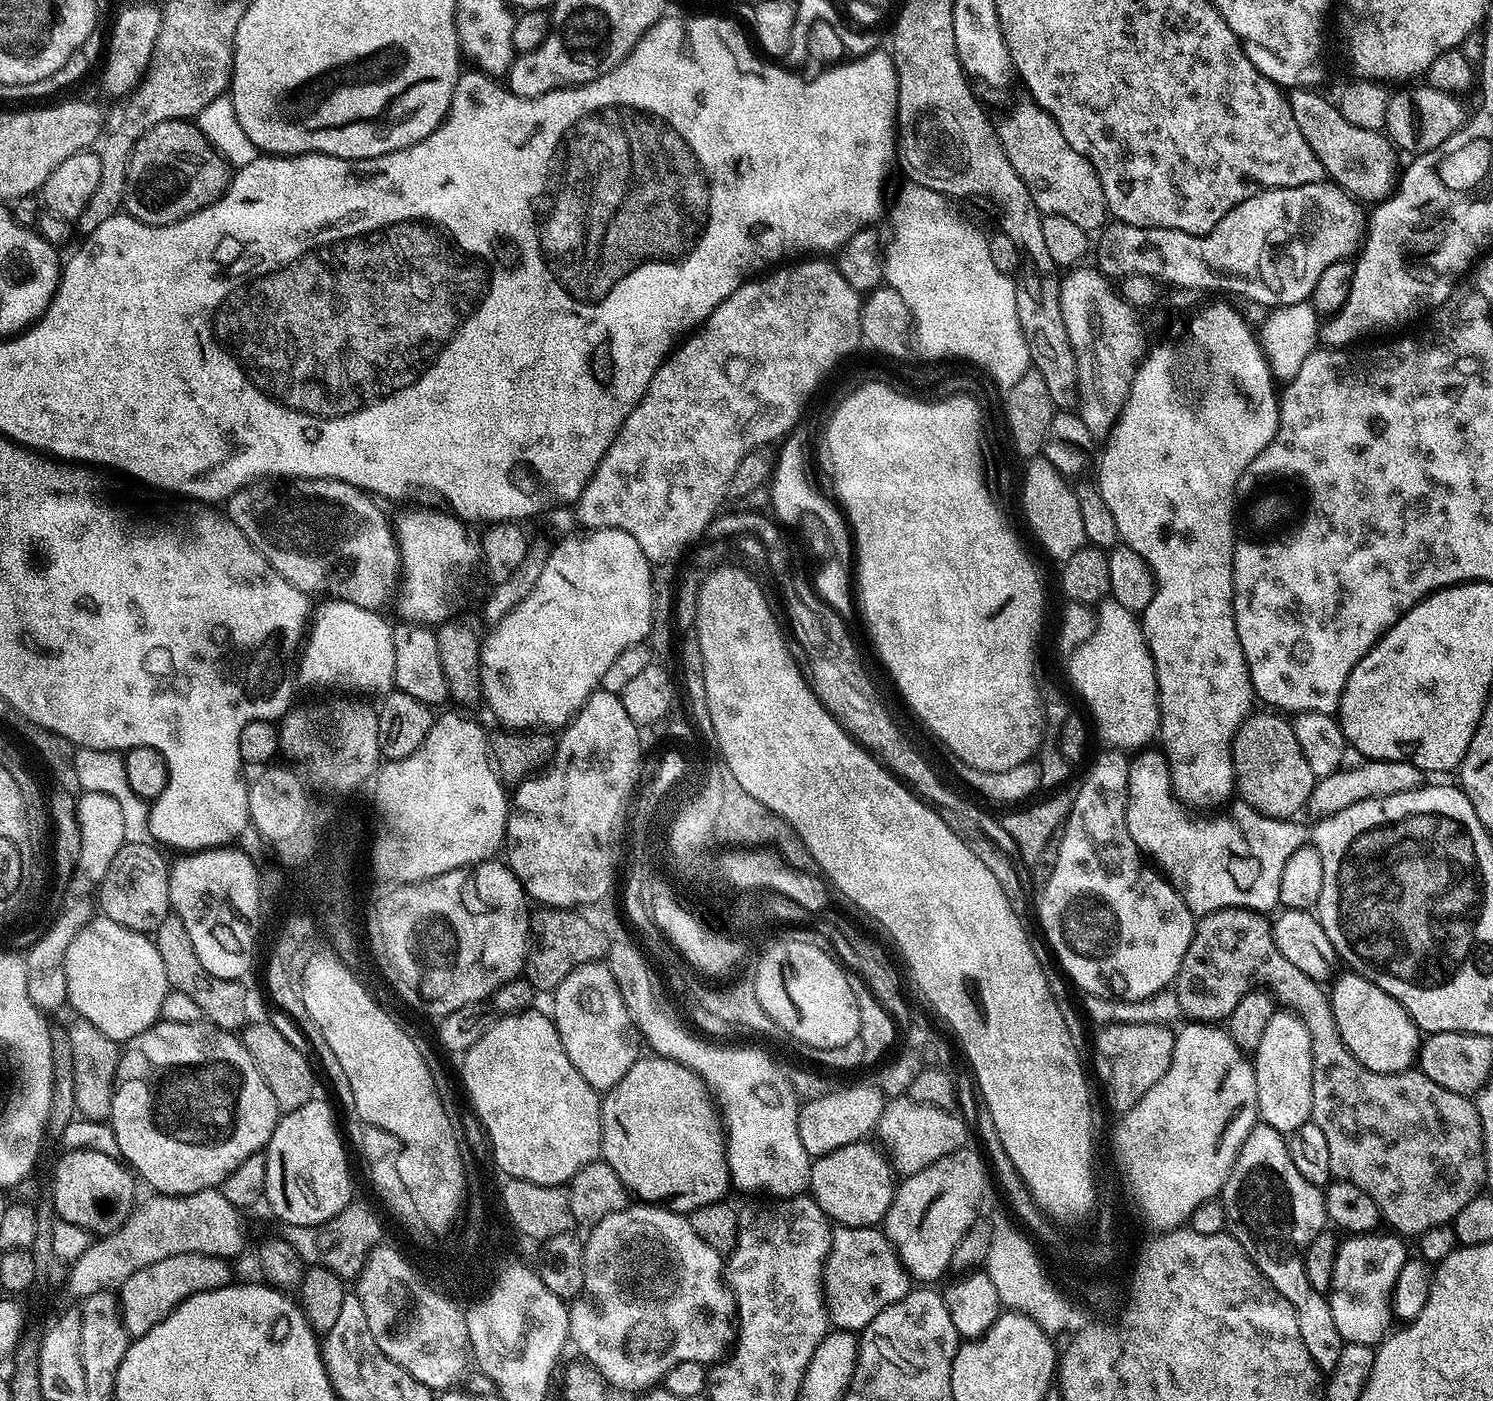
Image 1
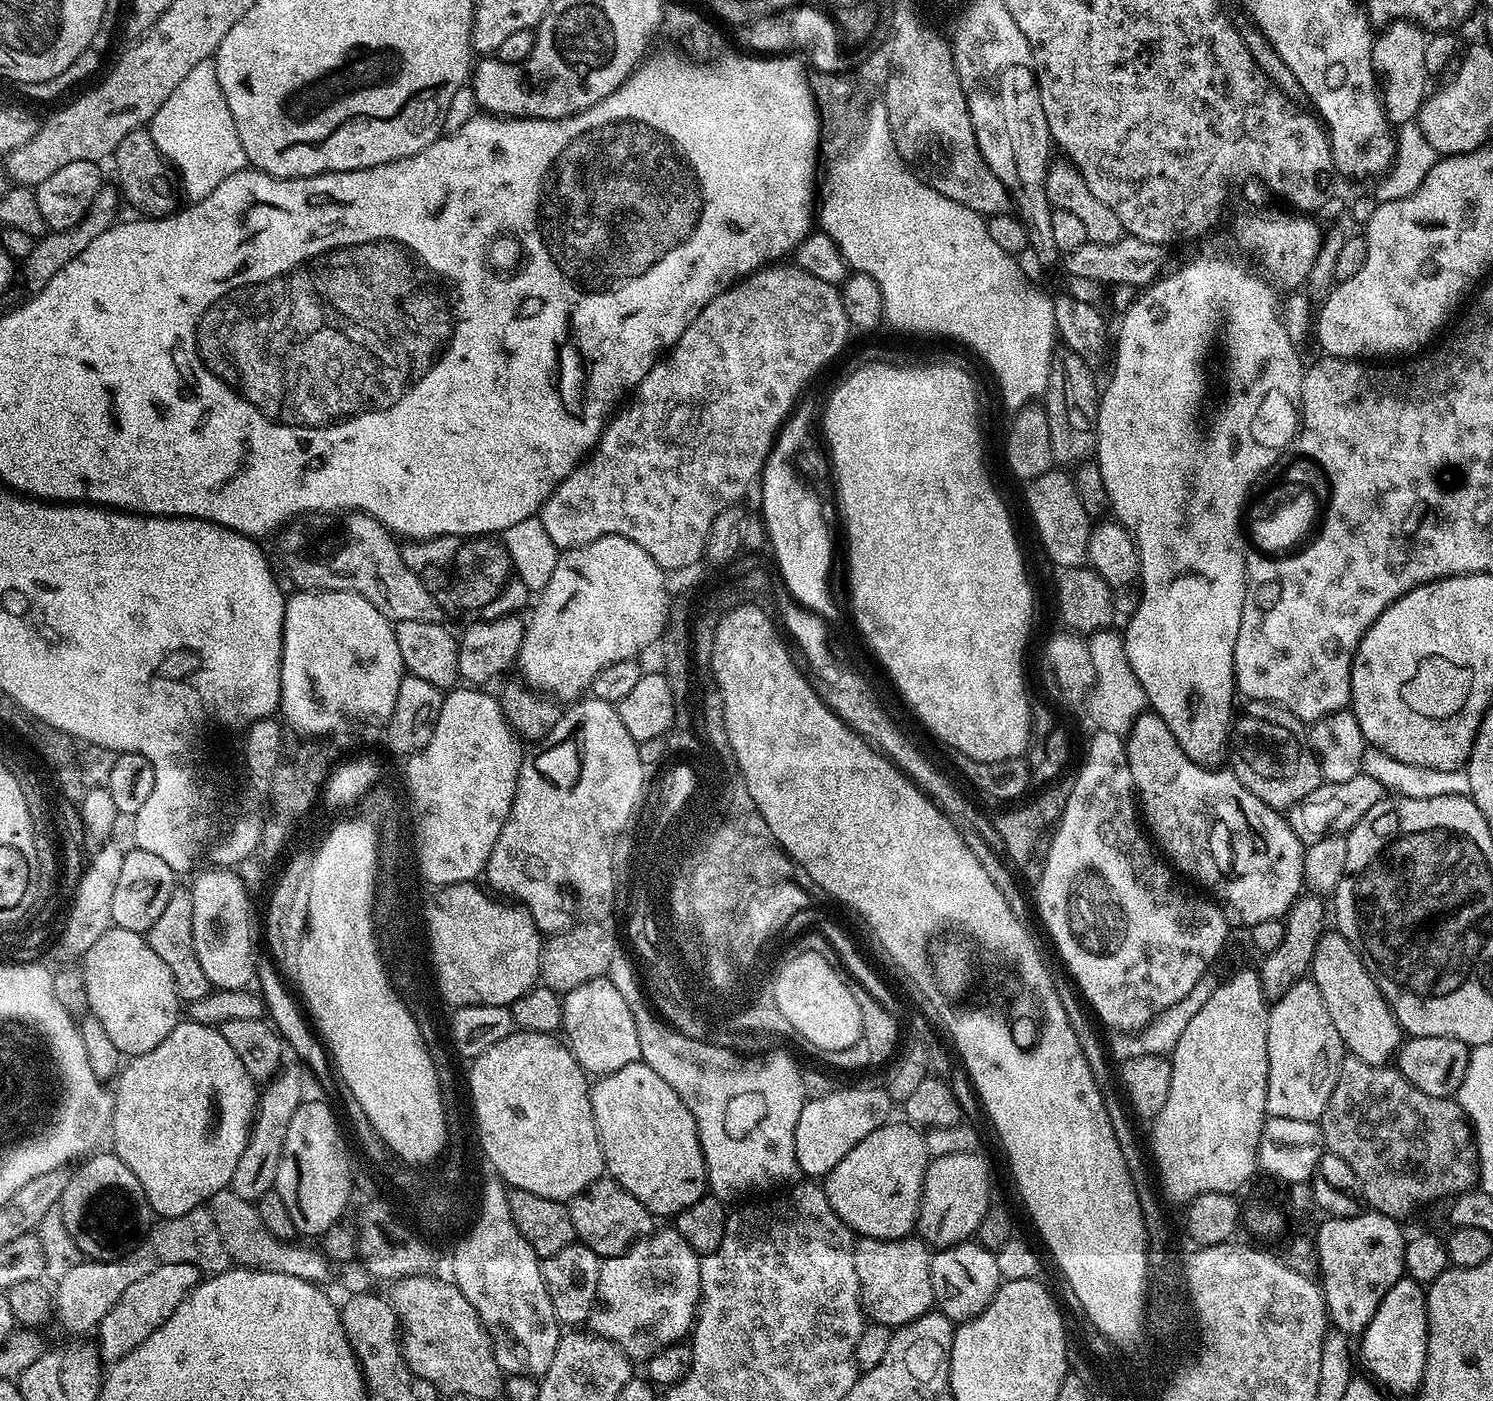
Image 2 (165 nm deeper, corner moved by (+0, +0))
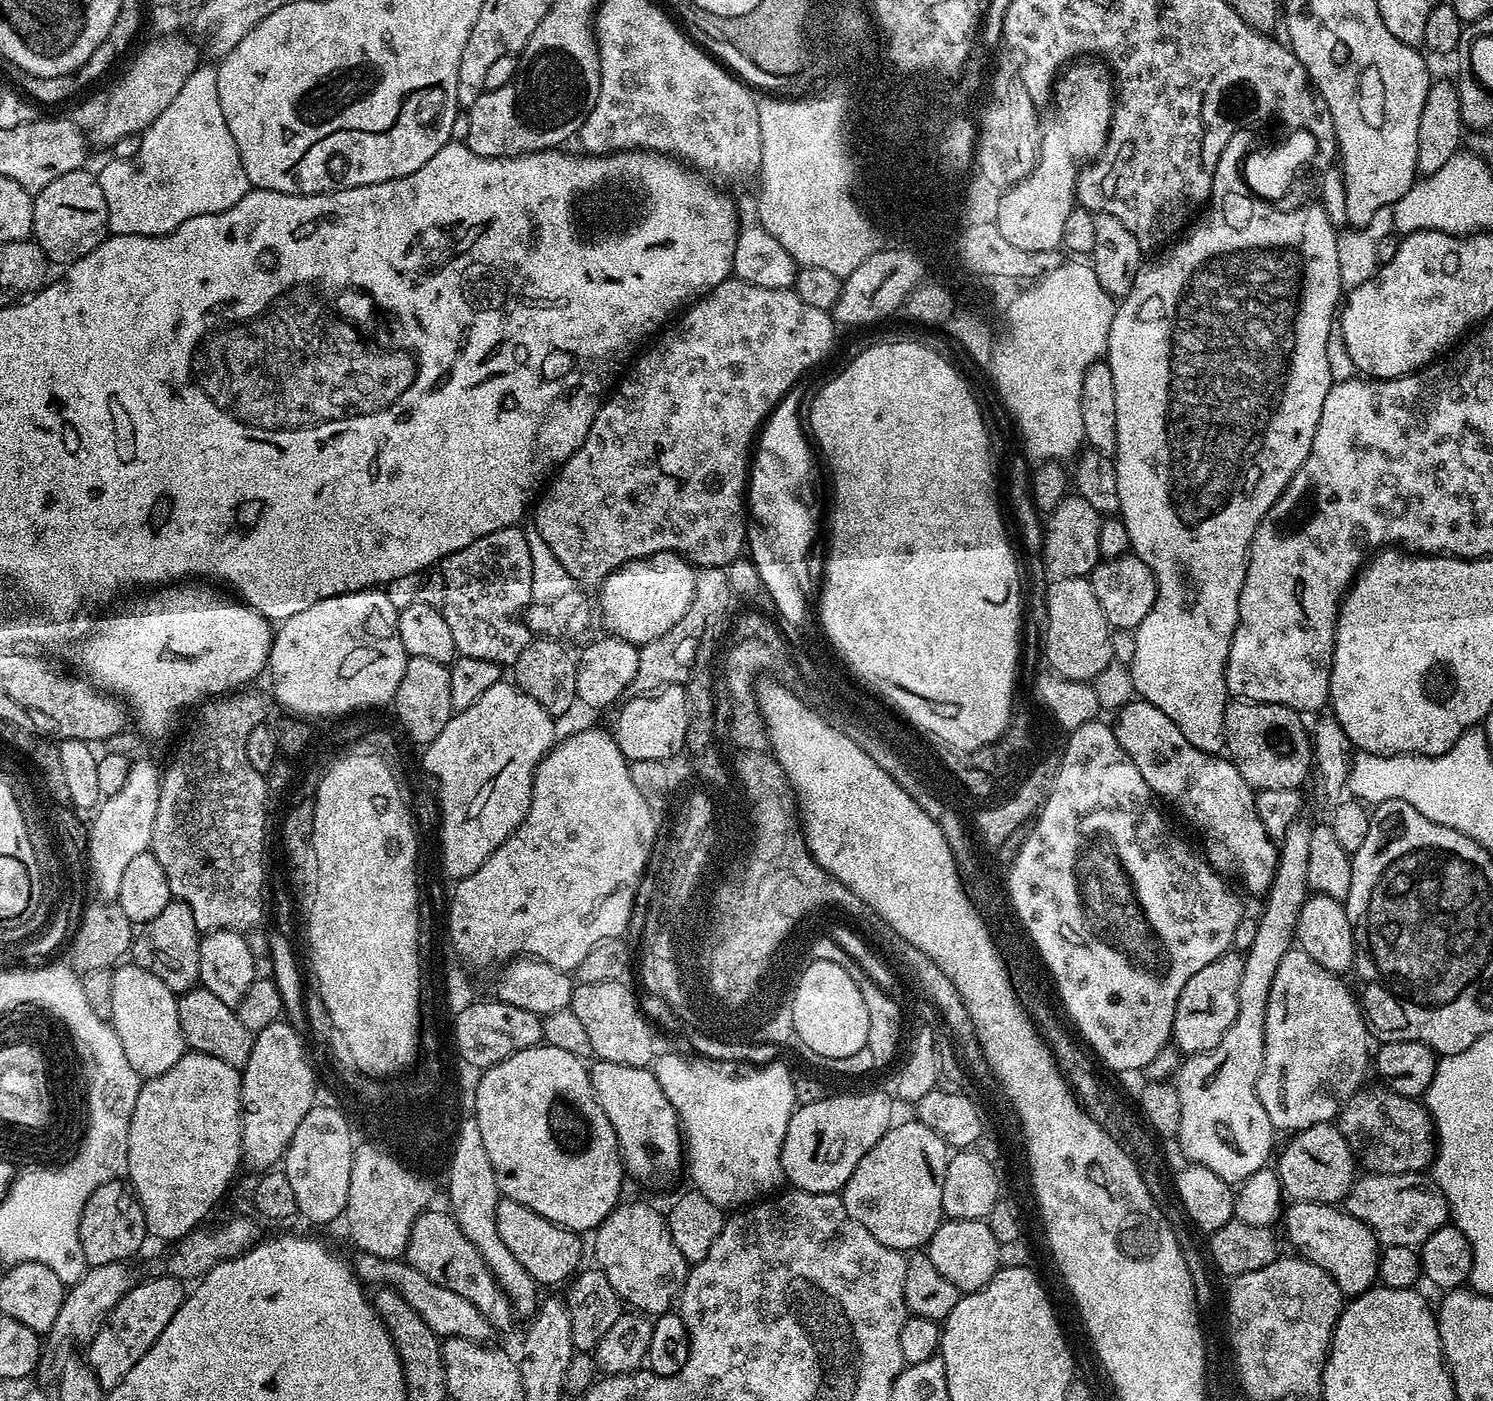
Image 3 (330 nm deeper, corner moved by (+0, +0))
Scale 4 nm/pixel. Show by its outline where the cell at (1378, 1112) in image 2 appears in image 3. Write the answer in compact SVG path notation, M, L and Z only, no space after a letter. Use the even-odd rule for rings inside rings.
M1383 1086L1361 1087L1340 1109L1338 1127L1350 1146L1352 1155L1361 1169L1378 1174L1406 1174L1424 1172L1436 1159L1436 1128L1432 1118L1422 1107L1419 1099L1403 1096Z

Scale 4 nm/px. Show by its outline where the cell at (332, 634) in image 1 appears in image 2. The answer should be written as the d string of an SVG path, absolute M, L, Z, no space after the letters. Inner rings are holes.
M349 591L294 593L285 603L283 662L280 664L280 716L288 716L296 728L318 732L342 722L342 718L387 718L397 702L401 678L406 674L393 623L374 604Z

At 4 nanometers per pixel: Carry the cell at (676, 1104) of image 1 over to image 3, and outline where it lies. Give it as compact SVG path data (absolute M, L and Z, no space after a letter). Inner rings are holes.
M596 1060L588 1077L594 1086L598 1106L610 1118L618 1138L620 1158L629 1177L645 1180L648 1184L664 1184L682 1172L686 1160L686 1144L682 1139L682 1125L670 1098L662 1094L658 1078L651 1067L622 1066L622 1062Z

